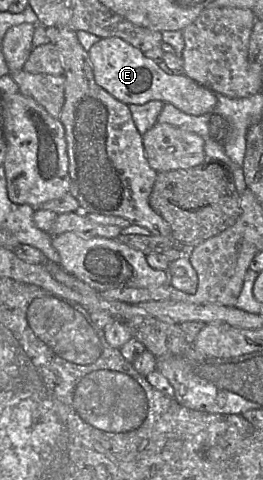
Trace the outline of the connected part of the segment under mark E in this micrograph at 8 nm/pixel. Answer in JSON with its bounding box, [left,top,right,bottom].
[88,37,217,116]

